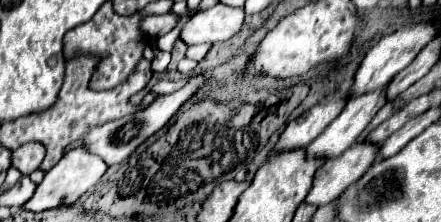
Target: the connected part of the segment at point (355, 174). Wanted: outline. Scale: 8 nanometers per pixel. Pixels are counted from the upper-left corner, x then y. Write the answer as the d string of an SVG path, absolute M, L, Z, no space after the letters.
M354 144L342 156L326 160L314 174L314 184L306 196L306 202L312 206L324 206L342 196L342 192L360 180L372 164L372 152L376 144Z

